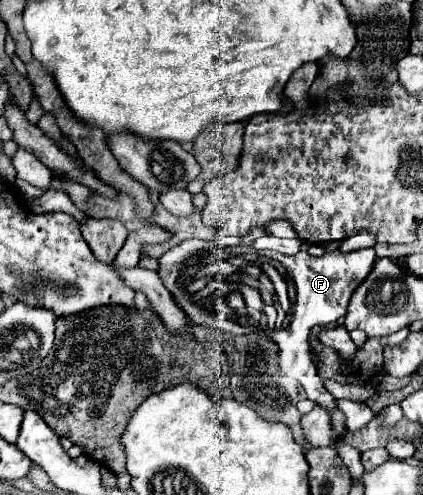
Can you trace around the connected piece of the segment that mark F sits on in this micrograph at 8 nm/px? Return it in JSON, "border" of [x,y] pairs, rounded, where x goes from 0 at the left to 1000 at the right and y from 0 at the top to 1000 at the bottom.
{"border":[[[842,503],[827,511],[813,507],[771,507],[757,519],[738,519],[733,511],[709,511],[709,592],[700,596],[700,612],[690,616],[690,648],[686,661],[662,669],[662,677],[648,677],[643,689],[657,697],[657,741],[676,762],[690,762],[714,774],[728,806],[738,806],[752,818],[780,822],[790,834],[790,863],[794,875],[813,875],[813,838],[790,818],[790,802],[766,782],[761,766],[747,754],[747,733],[733,717],[733,673],[742,661],[771,661],[775,653],[790,653],[818,632],[823,604],[837,592],[837,584],[861,568],[870,547],[879,543],[879,531],[889,527],[884,503]]]}

